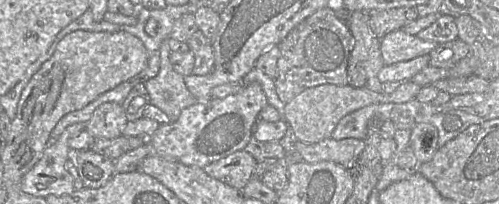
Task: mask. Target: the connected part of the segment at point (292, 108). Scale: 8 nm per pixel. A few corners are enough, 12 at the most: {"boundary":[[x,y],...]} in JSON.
{"boundary":[[351,85],[305,89],[285,104],[297,141],[332,137],[346,115],[372,104],[405,103],[421,86],[390,94]]}

